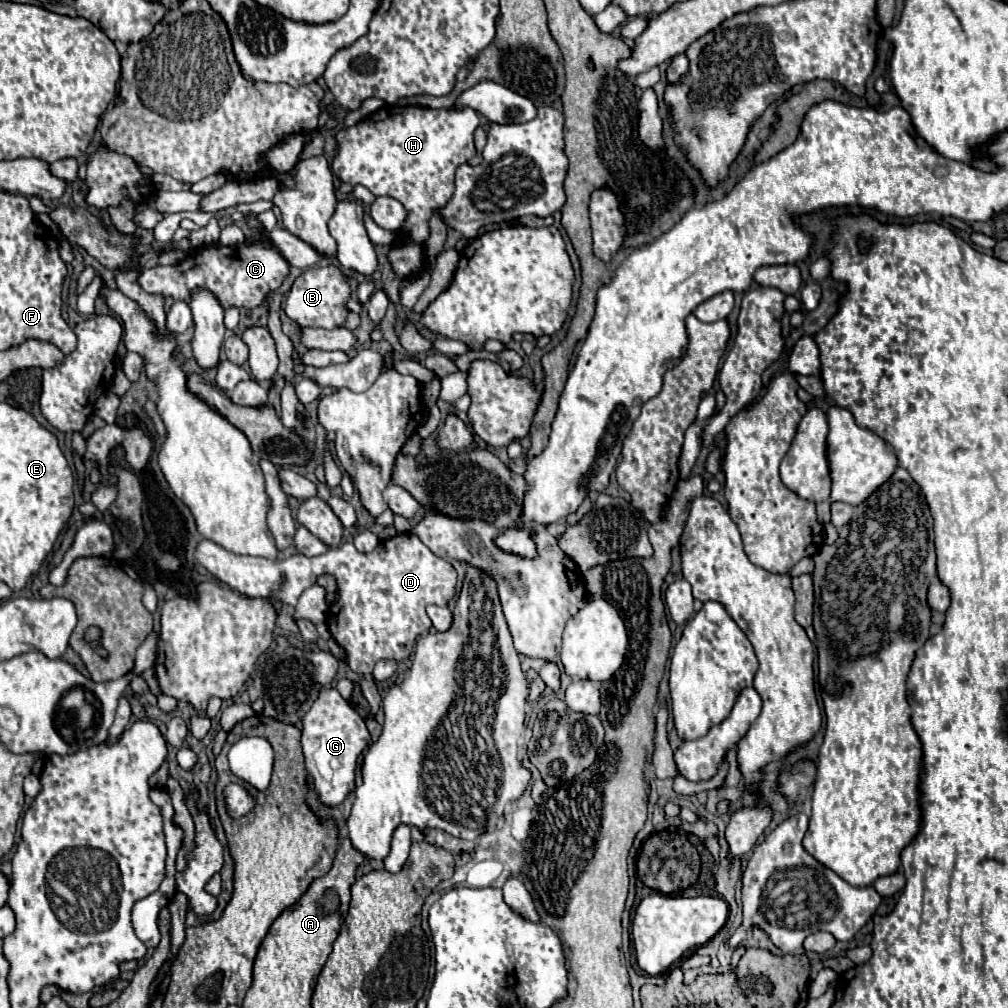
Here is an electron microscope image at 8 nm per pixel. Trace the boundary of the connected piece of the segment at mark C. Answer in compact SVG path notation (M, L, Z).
M261 226L257 234L251 236L251 242L239 246L211 246L203 250L189 250L187 256L173 266L155 266L139 274L137 282L149 294L159 294L163 298L171 296L173 300L189 302L193 290L205 288L219 298L219 304L227 308L257 308L261 306L271 292L275 292L289 274L289 262L267 242L265 228Z

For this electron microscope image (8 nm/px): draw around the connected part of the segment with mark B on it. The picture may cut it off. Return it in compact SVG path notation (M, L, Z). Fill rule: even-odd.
M333 264L329 266L319 266L303 272L301 276L295 278L289 294L285 296L283 310L285 314L295 320L299 326L321 326L321 328L333 328L333 326L343 326L349 310L347 310L347 300L351 298L351 288L349 288L349 278Z

